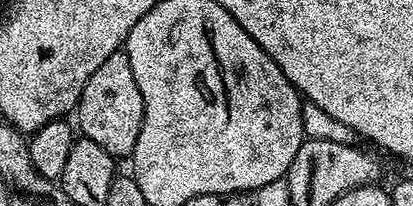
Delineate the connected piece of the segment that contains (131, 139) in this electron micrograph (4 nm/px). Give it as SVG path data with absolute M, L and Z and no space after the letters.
M126 51L109 55L109 59L105 59L97 71L93 71L89 83L85 83L85 91L81 91L78 113L77 129L82 136L97 143L97 147L105 147L111 157L130 158L133 147L137 147L137 135L141 135L143 100L141 91L137 91L137 79L133 79L133 66L129 64Z

